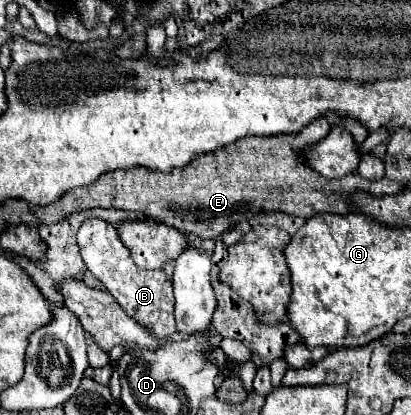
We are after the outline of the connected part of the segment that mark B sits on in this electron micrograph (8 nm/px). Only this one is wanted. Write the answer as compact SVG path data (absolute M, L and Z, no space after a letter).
M87 219L77 235L83 261L95 279L117 299L117 303L139 323L147 325L155 337L171 337L175 333L173 319L173 287L163 269L139 269L121 243L113 225L101 219Z

